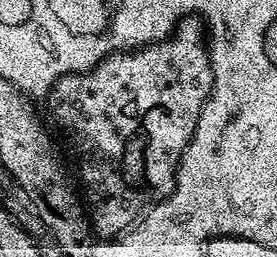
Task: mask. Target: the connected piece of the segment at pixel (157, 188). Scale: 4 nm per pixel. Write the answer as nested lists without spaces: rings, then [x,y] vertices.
[[[185,16],[161,42],[110,54],[92,69],[82,74],[67,74],[52,85],[46,105],[52,109],[57,124],[64,129],[80,161],[78,182],[86,199],[86,213],[93,231],[101,239],[115,239],[145,211],[172,195],[180,157],[192,142],[194,130],[198,128],[198,116],[202,116],[202,108],[211,91],[212,61],[208,59],[206,26],[196,16]]]

